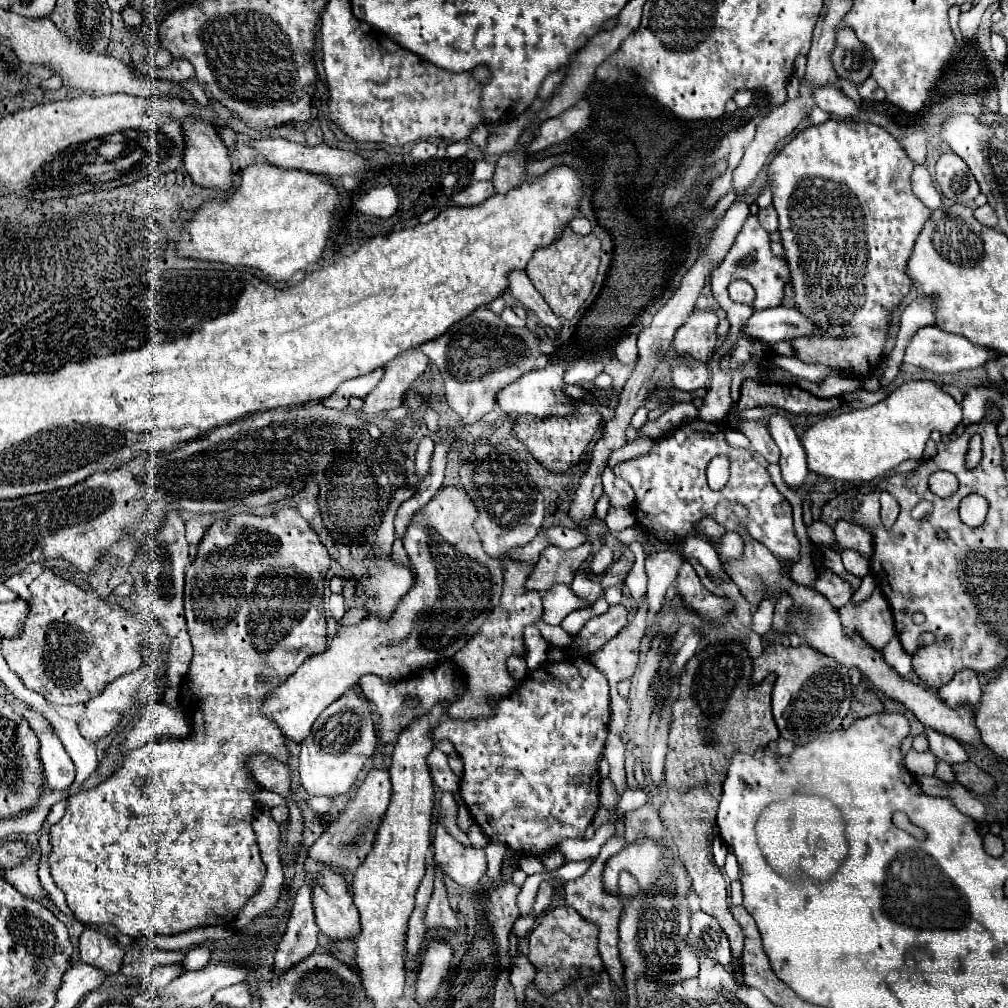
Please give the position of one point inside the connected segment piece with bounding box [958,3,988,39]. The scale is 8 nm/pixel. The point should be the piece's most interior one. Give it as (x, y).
(969, 21)

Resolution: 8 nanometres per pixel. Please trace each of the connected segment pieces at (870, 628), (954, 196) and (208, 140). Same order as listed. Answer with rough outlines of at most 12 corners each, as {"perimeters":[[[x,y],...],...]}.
{"perimeters":[[[879,588],[838,609],[844,631],[880,651],[896,635]],[[952,151],[938,157],[936,183],[954,203],[980,193],[968,165]],[[184,117],[184,167],[200,187],[232,191],[214,127]]]}

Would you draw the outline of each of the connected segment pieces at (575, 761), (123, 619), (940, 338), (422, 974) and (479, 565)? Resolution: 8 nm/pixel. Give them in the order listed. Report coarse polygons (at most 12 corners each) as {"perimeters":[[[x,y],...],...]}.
{"perimeters":[[[546,661],[442,713],[482,833],[544,855],[598,809],[610,693]],[[44,569],[10,671],[50,703],[136,671],[148,625]],[[924,327],[904,363],[956,373],[998,359],[996,349]],[[430,941],[416,979],[416,997],[426,1005],[448,975],[452,949]],[[460,487],[404,535],[416,583],[264,699],[288,741],[362,675],[454,657],[504,583]]]}

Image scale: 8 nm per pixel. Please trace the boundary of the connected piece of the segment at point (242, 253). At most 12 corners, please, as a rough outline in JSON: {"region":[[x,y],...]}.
{"region":[[260,161],[176,255],[274,281],[320,259],[338,193]]}

